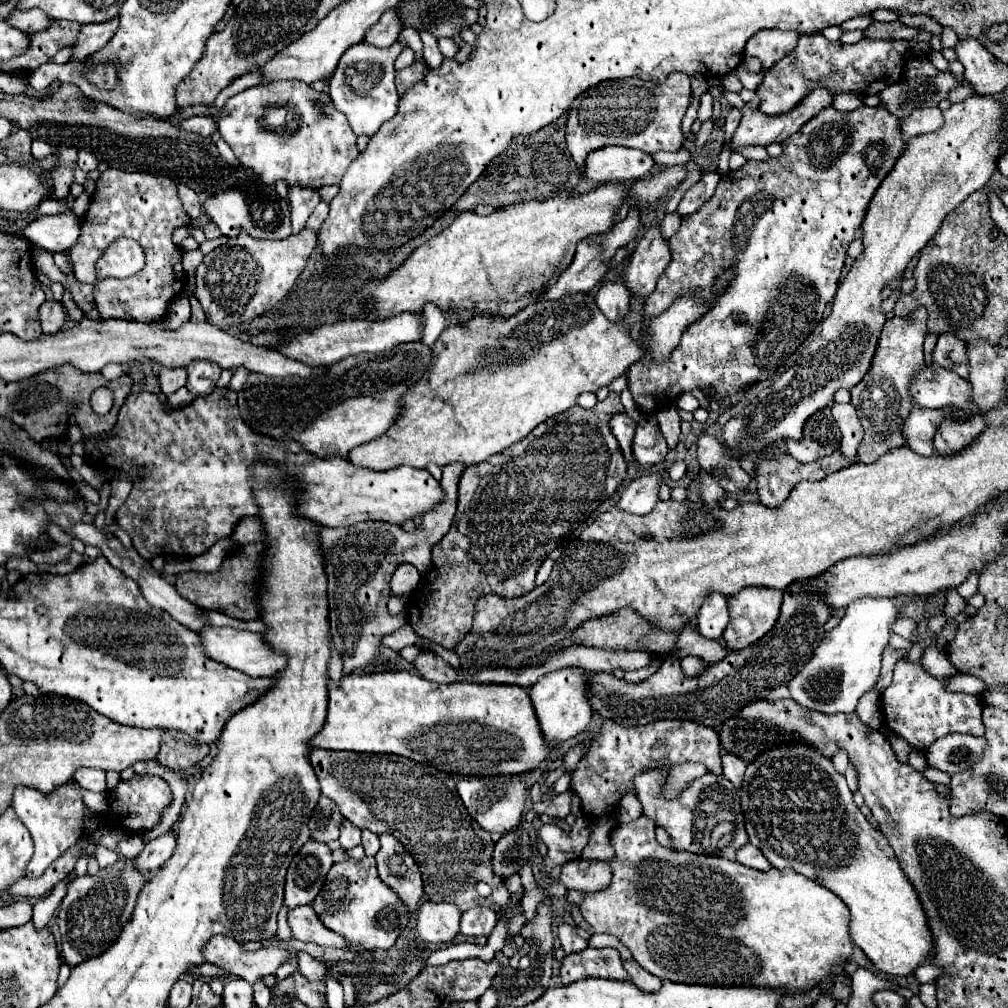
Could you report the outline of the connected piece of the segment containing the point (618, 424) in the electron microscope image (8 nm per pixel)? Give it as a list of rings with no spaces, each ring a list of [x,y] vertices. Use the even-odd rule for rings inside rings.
[[[616,414],[610,422],[610,428],[612,428],[612,434],[616,436],[616,440],[620,442],[626,462],[630,466],[636,464],[634,456],[632,456],[632,440],[634,440],[634,430],[636,430],[634,420],[628,414]]]

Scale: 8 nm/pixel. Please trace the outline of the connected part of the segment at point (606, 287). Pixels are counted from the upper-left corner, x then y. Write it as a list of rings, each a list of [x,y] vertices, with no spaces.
[[[606,282],[596,294],[596,304],[610,322],[624,320],[628,316],[630,294],[622,282]]]

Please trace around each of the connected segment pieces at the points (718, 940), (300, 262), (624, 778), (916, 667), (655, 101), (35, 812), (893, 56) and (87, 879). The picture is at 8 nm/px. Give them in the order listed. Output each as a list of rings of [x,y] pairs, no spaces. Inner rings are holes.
[[[640,816],[638,820],[630,822],[630,824],[622,824],[618,826],[612,834],[610,834],[610,842],[616,850],[616,858],[610,862],[612,870],[614,870],[614,878],[608,886],[608,890],[596,892],[596,894],[586,894],[584,902],[580,906],[582,918],[586,920],[586,924],[592,928],[592,932],[596,934],[612,934],[616,936],[634,956],[634,960],[650,974],[662,978],[662,980],[670,980],[670,982],[680,982],[680,984],[702,984],[702,986],[756,986],[756,988],[782,988],[788,992],[804,992],[808,988],[818,986],[820,982],[824,982],[838,964],[846,964],[852,958],[852,938],[850,938],[850,912],[846,908],[846,904],[832,894],[830,890],[826,890],[824,886],[804,878],[802,874],[794,872],[794,870],[768,870],[768,872],[760,872],[760,870],[752,870],[748,866],[742,866],[738,862],[730,862],[724,858],[716,858],[716,856],[704,856],[704,854],[686,854],[686,852],[668,852],[668,848],[660,846],[656,836],[654,836],[654,828],[656,824],[648,818],[648,816]]]
[[[310,228],[284,240],[252,240],[240,232],[240,236],[230,238],[226,246],[206,254],[196,270],[196,298],[206,312],[206,320],[228,332],[242,322],[270,312],[304,272],[314,246],[316,232]]]
[[[606,720],[592,740],[586,756],[578,762],[572,774],[572,788],[582,800],[582,812],[590,818],[608,816],[616,810],[622,796],[634,790],[634,776],[684,762],[702,762],[710,774],[720,776],[720,740],[716,740],[714,728],[700,726],[690,720],[658,720],[648,726],[624,728],[612,720]]]
[[[900,660],[896,664],[894,680],[882,694],[882,708],[890,730],[900,734],[916,750],[926,750],[934,740],[952,732],[984,736],[982,700],[970,694],[948,692],[946,680],[926,674],[918,662],[910,664]]]
[[[670,74],[664,84],[648,84],[640,78],[598,84],[582,92],[570,104],[566,118],[566,148],[578,166],[584,166],[588,152],[608,144],[632,146],[644,152],[676,152],[684,142],[680,124],[690,104],[690,94],[690,78],[684,74]]]
[[[68,782],[62,788],[56,788],[52,794],[42,794],[34,788],[18,786],[14,790],[12,808],[16,810],[22,824],[30,830],[32,840],[34,840],[34,856],[26,870],[28,878],[42,876],[44,870],[56,858],[60,858],[70,846],[74,846],[84,834],[84,798],[80,790],[74,788],[74,782]],[[80,806],[82,806],[82,814],[80,814]]]
[[[822,34],[800,36],[798,46],[766,74],[756,94],[760,96],[760,110],[768,116],[778,116],[796,108],[804,96],[816,88],[826,88],[832,94],[856,92],[879,94],[886,86],[903,79],[908,58],[930,58],[930,44],[918,40],[860,40],[852,46],[828,42]]]
[[[132,860],[114,862],[106,868],[100,868],[98,874],[90,876],[78,876],[68,886],[68,894],[60,904],[58,924],[62,934],[62,954],[66,964],[78,966],[84,960],[100,956],[104,950],[110,948],[110,944],[116,942],[116,936],[120,936],[122,928],[130,922],[136,898],[140,890],[144,888],[146,878],[136,868]]]

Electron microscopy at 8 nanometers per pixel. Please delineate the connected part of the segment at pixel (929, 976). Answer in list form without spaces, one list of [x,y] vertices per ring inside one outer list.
[[[924,964],[924,966],[920,966],[920,968],[914,972],[914,976],[916,976],[916,980],[918,980],[920,984],[924,984],[924,982],[934,982],[934,980],[938,978],[938,966],[936,966],[936,964]]]

